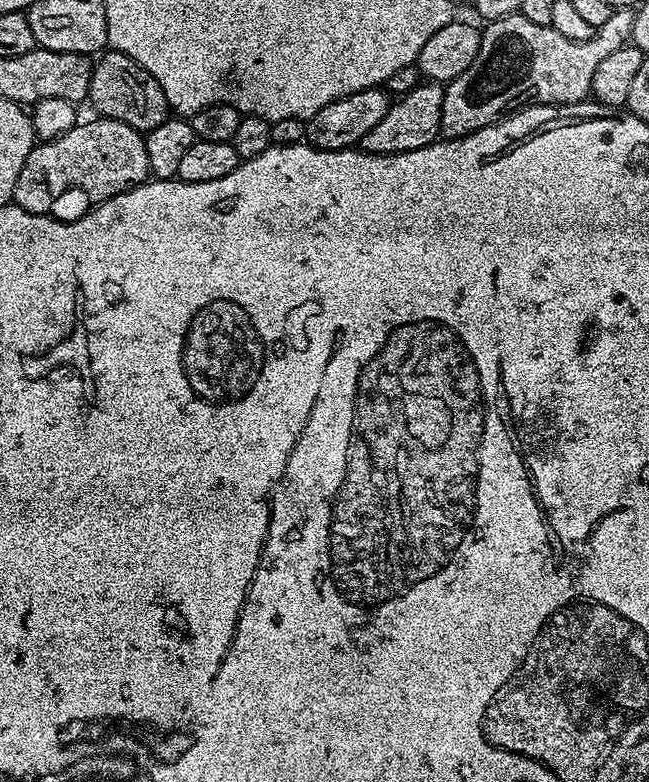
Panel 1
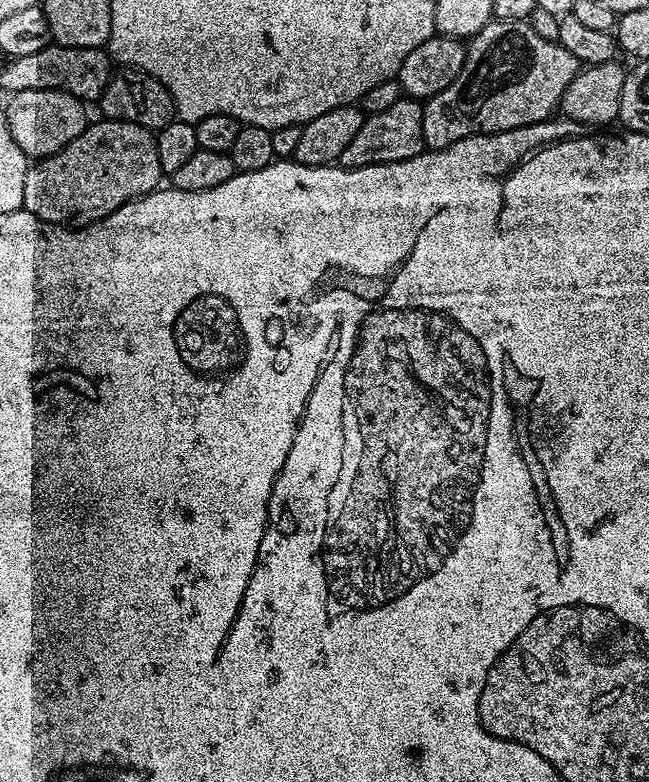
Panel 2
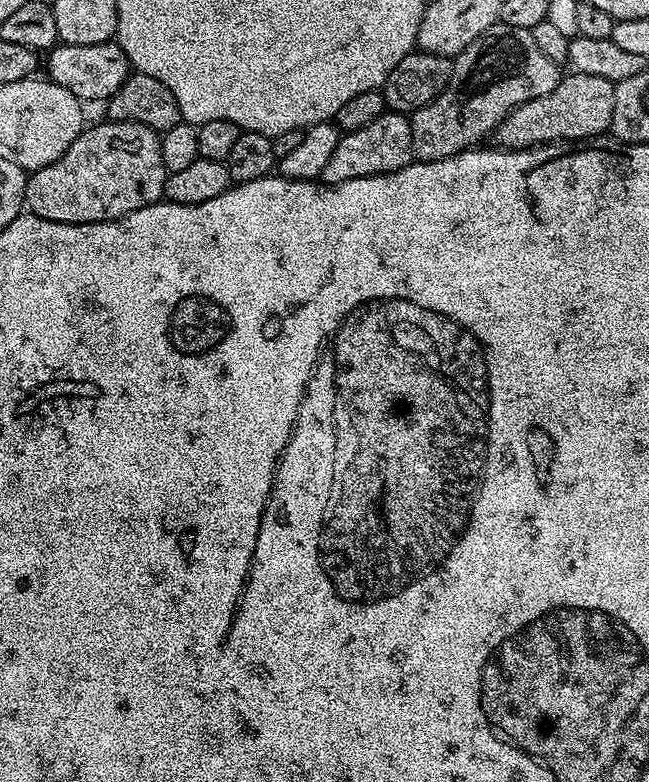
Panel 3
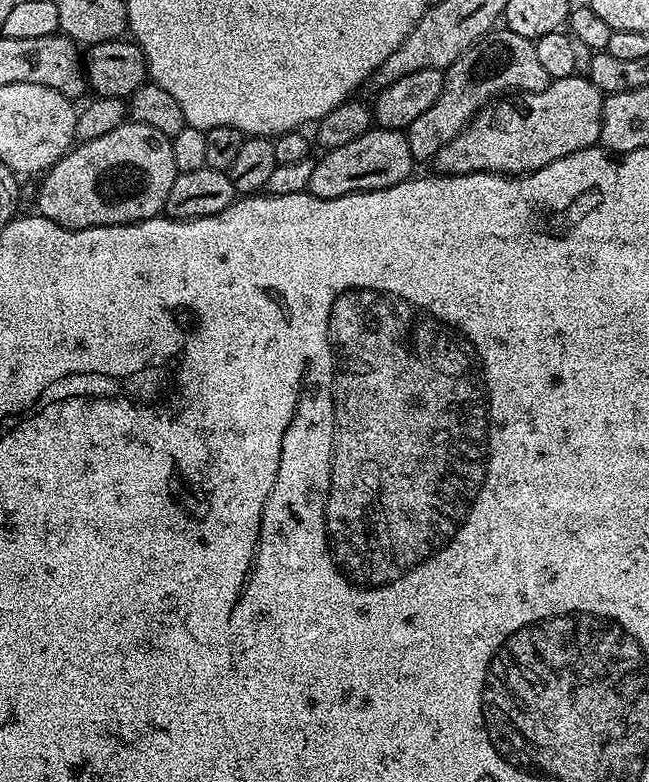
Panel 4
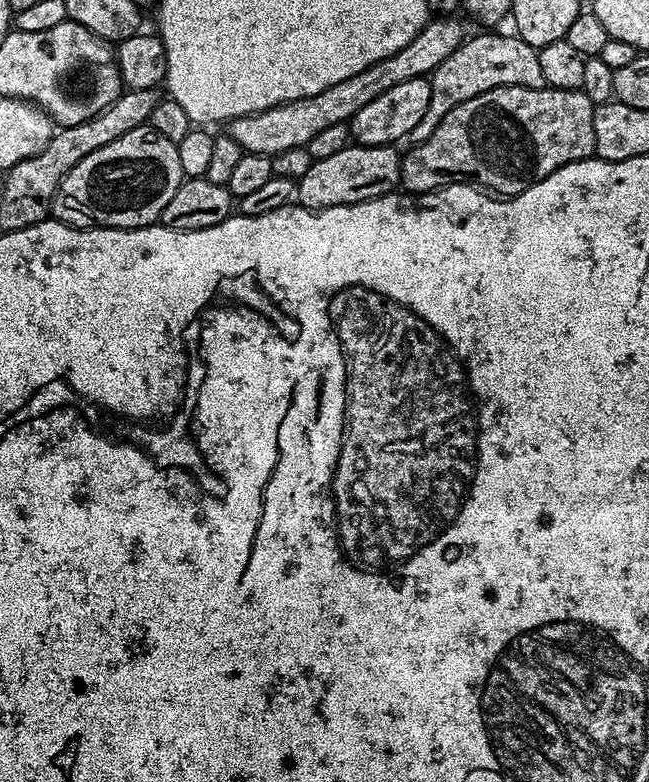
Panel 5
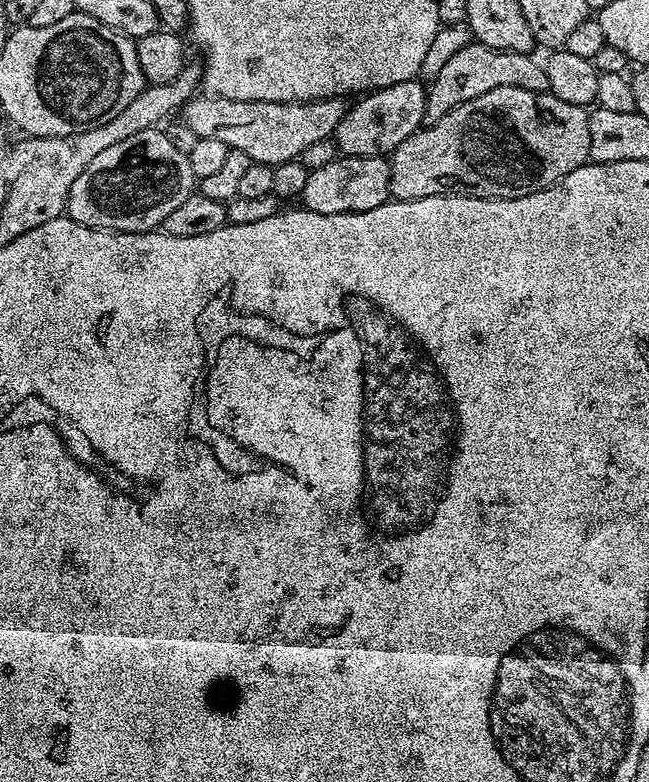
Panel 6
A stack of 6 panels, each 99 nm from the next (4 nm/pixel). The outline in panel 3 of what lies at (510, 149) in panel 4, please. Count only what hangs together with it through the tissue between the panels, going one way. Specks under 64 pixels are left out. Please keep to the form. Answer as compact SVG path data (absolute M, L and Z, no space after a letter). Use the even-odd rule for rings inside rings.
M572 72L571 74L565 75L558 86L554 86L554 90L550 90L550 94L542 94L542 98L534 98L530 102L526 102L522 106L518 106L512 113L505 118L500 124L498 129L498 137L505 149L515 150L517 148L540 148L545 146L544 144L552 144L555 140L584 140L580 142L588 142L591 136L600 136L603 132L607 133L612 126L612 115L614 114L614 90L616 86L611 84L606 78L598 78L595 74L582 74L581 72Z

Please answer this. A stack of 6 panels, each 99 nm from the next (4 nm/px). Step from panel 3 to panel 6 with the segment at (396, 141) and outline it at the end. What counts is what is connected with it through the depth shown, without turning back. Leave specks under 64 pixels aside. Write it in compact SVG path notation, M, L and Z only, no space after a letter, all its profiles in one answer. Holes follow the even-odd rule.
M337 155L334 162L308 173L299 199L314 214L350 214L374 210L388 203L391 194L390 166L385 157Z

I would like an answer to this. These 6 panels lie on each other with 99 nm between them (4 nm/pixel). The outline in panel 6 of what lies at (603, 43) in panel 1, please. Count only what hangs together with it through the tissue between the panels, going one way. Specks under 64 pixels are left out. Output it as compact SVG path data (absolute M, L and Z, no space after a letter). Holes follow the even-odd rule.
M475 42L462 46L462 50L458 50L458 54L454 54L449 60L446 61L446 66L442 66L442 70L438 70L438 74L431 77L430 83L427 85L426 91L428 97L426 98L426 110L424 111L424 124L436 124L438 118L442 118L446 114L450 114L450 110L454 110L458 106L462 106L462 102L470 102L470 98L479 98L481 94L490 94L490 90L498 90L498 86L518 86L522 90L530 90L531 92L547 92L548 91L548 79L546 78L546 70L543 63L538 59L535 60L535 55L526 52L507 52L506 50L494 50L490 46L485 44L477 44Z

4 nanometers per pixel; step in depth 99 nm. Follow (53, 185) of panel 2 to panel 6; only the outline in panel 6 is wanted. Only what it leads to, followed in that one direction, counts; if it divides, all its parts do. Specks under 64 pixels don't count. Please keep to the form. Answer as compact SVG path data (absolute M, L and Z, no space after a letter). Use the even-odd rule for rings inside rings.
M152 127L107 147L86 166L70 187L66 215L87 228L150 232L159 229L167 216L192 196L197 184L188 153L173 146L167 131Z

